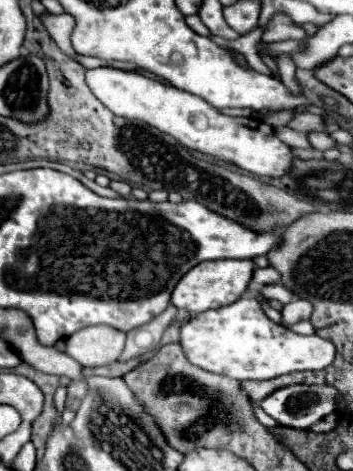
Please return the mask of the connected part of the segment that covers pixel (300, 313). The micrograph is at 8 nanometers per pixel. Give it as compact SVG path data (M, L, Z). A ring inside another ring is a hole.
M293 300L293 302L283 306L283 310L281 310L281 324L289 328L289 326L301 322L301 320L309 320L311 312L313 312L311 302L307 302L307 300L299 300L297 302L297 300Z

